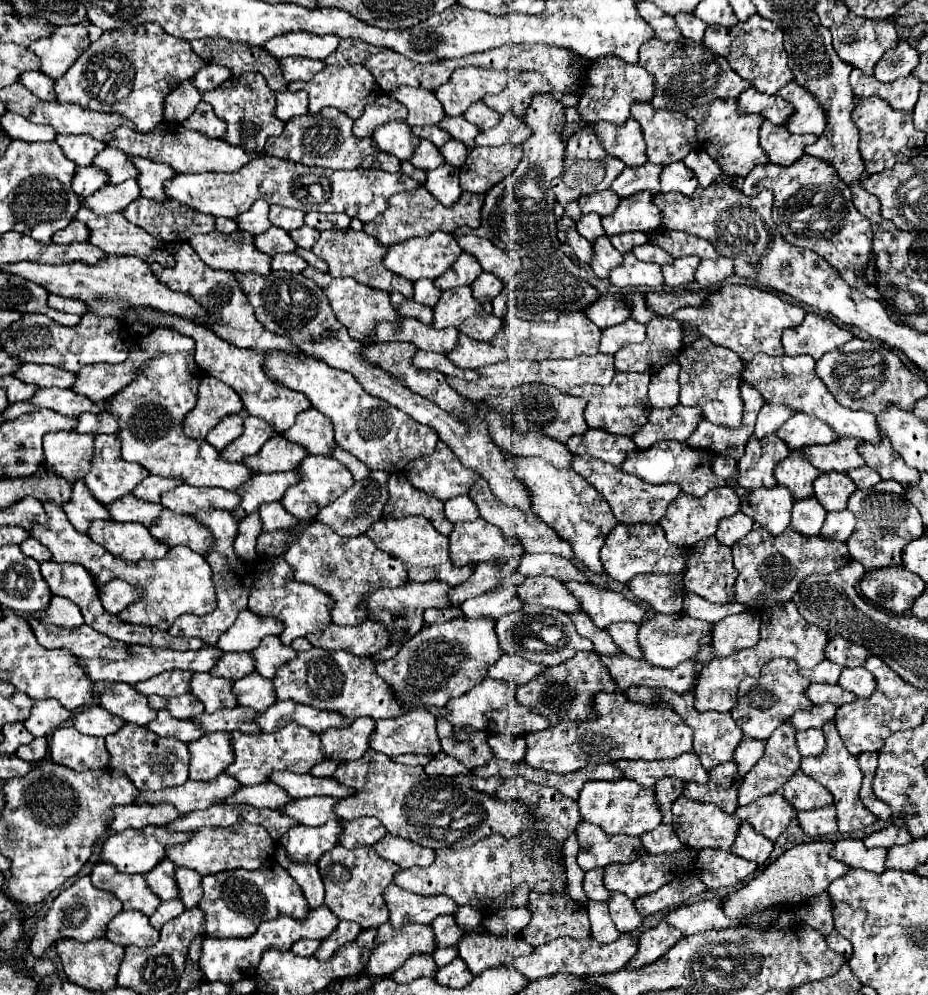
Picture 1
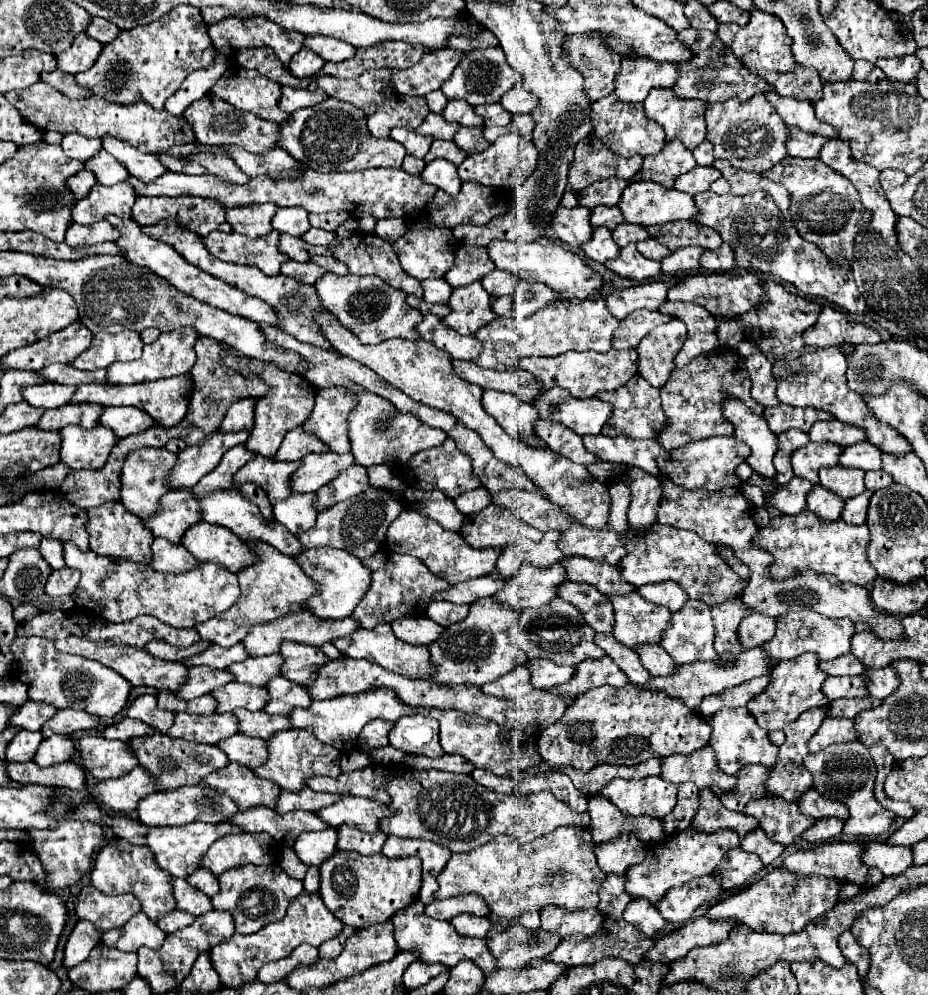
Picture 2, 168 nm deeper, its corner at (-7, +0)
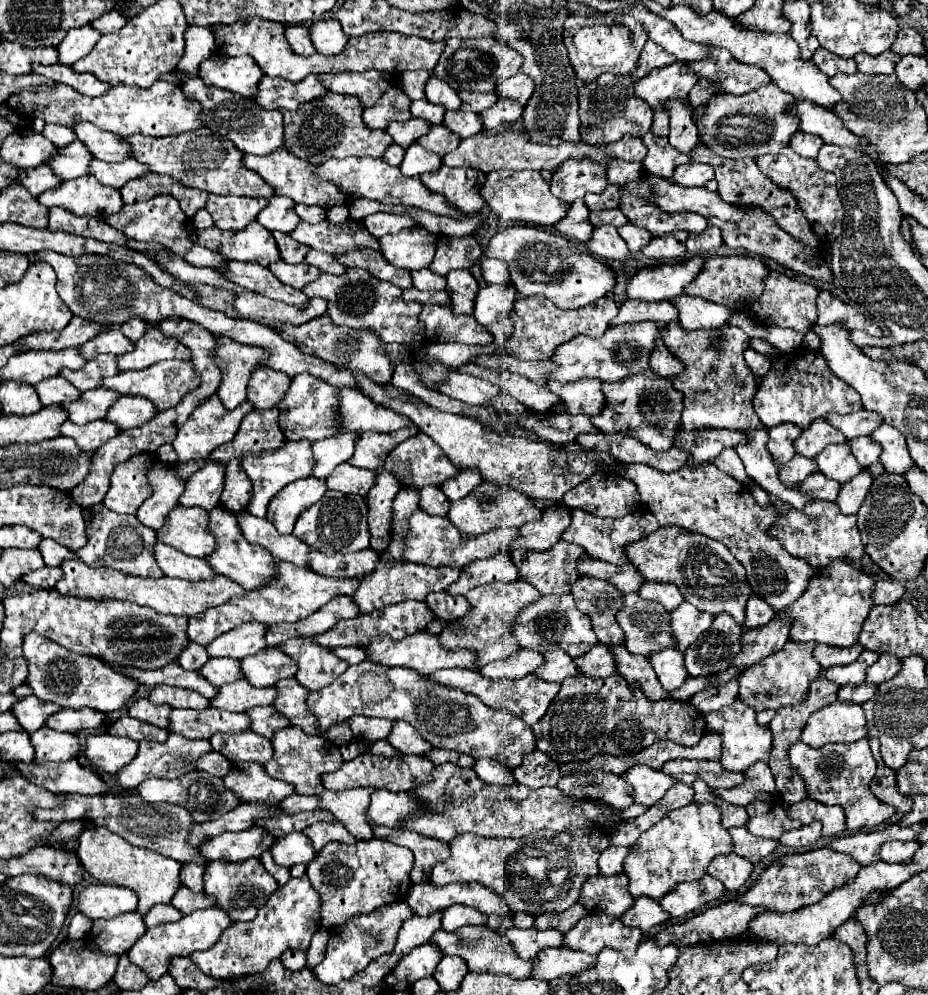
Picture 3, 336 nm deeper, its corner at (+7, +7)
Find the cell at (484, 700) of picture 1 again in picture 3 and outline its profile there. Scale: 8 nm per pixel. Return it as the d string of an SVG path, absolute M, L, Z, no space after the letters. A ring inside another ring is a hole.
M518 650L512 656L498 660L498 662L490 662L488 666L480 668L480 674L488 680L502 680L502 678L522 678L532 674L538 666L542 664L542 656L532 652L532 650Z

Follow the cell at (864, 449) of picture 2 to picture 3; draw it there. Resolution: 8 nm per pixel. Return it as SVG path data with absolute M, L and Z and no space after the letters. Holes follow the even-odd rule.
M860 436L860 438L854 438L854 440L848 440L846 442L852 456L858 460L858 464L862 468L868 468L868 464L876 462L878 456L880 456L880 446L872 442L870 436Z

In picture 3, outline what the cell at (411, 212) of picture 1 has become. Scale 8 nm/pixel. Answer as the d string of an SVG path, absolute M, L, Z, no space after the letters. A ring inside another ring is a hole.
M442 166L440 172L424 176L424 186L448 200L450 206L462 214L480 212L486 204L480 196L480 188L486 182L486 174L474 168L448 168Z

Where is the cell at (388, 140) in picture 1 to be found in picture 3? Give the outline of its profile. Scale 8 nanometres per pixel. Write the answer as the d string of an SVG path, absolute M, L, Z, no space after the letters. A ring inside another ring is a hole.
M412 118L408 122L392 122L386 128L386 132L392 136L392 140L402 148L408 148L420 136L428 134L428 130L430 130L430 124L426 120L418 120L418 118Z

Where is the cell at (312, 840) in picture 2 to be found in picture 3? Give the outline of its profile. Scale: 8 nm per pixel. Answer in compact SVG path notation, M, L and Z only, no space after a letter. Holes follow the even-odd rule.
M290 832L274 842L272 856L276 864L290 868L294 864L308 864L308 860L316 856L316 850L312 848L312 842L308 840L308 836L304 836L304 832Z

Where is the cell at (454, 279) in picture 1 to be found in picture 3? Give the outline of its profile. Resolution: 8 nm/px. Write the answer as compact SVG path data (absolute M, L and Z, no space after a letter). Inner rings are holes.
M474 236L464 238L440 238L436 246L436 256L430 264L430 270L438 276L446 276L450 270L472 268L482 258L482 248Z

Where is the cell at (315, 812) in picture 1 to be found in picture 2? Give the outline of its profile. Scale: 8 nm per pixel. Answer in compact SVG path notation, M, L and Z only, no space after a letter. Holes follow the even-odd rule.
M344 795L342 801L324 807L318 811L318 815L330 825L330 827L340 827L340 825L350 825L366 833L380 831L378 823L390 815L390 805L378 803L366 797L350 797Z

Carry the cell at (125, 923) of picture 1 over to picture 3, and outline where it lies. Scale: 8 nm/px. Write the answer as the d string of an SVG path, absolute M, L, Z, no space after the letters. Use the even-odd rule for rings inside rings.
M138 912L120 914L110 920L96 920L90 930L94 944L108 954L128 952L132 944L144 934L146 934L146 926Z

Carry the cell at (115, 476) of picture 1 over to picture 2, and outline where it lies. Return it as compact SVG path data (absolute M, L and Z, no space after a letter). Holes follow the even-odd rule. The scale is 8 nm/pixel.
M138 449L134 453L130 453L124 461L122 467L122 489L120 489L120 503L134 515L148 519L150 515L154 515L154 511L158 511L158 499L166 493L172 491L172 487L168 487L166 479L172 471L176 463L176 455L170 453L168 449Z

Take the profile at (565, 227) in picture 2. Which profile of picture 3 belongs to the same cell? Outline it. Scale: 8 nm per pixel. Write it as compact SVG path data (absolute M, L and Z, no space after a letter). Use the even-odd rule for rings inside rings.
M496 170L486 176L486 184L480 190L490 210L494 210L500 218L524 222L530 226L544 226L552 228L556 222L560 222L566 214L570 204L564 204L562 200L556 200L550 194L550 186L542 180L540 172L534 170L520 170L520 172L508 172L508 170Z

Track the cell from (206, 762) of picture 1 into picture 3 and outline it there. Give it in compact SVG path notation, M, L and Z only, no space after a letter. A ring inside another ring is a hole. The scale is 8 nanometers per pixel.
M216 732L210 738L212 750L220 752L230 762L268 762L272 758L272 744L268 738L244 732Z

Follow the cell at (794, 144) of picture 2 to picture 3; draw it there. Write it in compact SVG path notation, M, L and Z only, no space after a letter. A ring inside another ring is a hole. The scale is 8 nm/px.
M796 132L792 138L790 138L790 148L800 154L800 156L806 156L806 158L816 158L818 156L818 150L824 142L820 140L820 136L812 136L812 134L804 134L804 132Z

